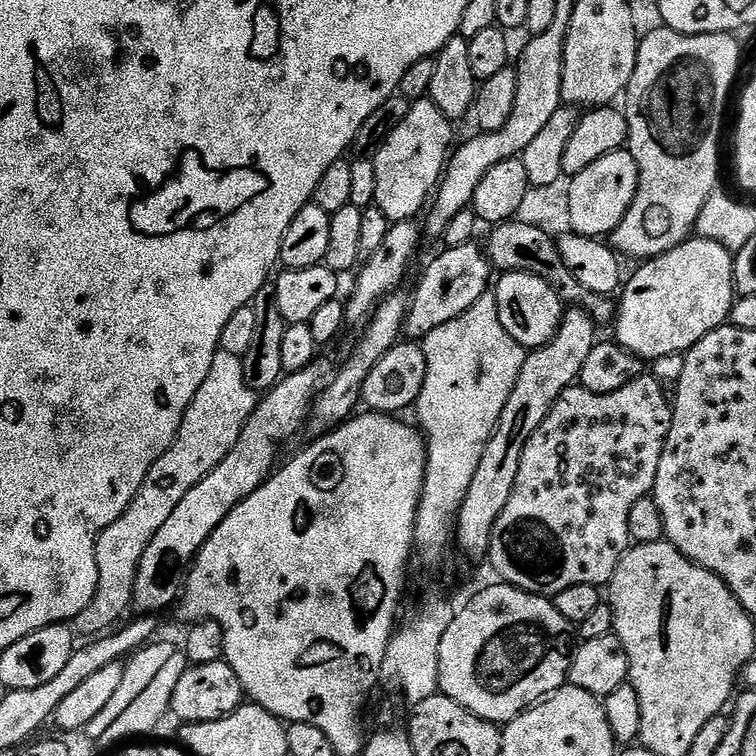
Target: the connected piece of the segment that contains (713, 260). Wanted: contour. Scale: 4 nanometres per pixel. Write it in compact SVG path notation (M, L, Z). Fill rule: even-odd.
M689 238L666 254L653 256L652 259L643 261L643 263L637 267L640 269L638 269L629 280L627 277L626 283L619 293L618 307L614 312L614 329L616 328L616 336L614 336L615 343L623 346L628 352L633 352L635 356L640 357L641 361L664 360L667 356L678 355L677 357L679 357L681 354L687 354L702 338L706 338L706 334L710 334L716 328L725 327L725 325L729 323L732 315L732 305L734 303L734 297L736 296L736 283L734 282L734 274L732 273L733 259L734 253L718 242L714 242L713 240L702 240L699 238Z

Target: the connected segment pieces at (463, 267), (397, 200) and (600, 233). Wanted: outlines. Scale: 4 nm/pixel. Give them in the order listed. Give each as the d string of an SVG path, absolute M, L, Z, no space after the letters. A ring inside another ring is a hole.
M473 242L445 247L441 256L436 256L424 268L416 289L410 292L408 301L408 316L404 319L403 335L409 341L420 342L430 334L430 330L438 330L438 326L446 326L458 314L470 310L482 294L489 291L490 281L494 276L494 269L488 262L488 257L482 251L481 245ZM488 279L489 284L488 284Z
M431 98L414 100L410 106L410 114L406 114L406 118L399 126L394 126L394 134L390 134L390 138L386 138L384 145L376 151L374 171L378 174L378 194L374 206L382 210L382 214L386 214L389 225L401 224L407 220L415 221L416 215L429 207L434 193L440 187L444 170L448 167L450 153L454 148L452 128L453 121L448 120L446 114L438 110L438 106L434 106Z
M626 150L611 152L594 166L586 166L582 174L572 177L570 186L570 222L572 231L583 236L607 237L624 221L626 210L634 202L638 190L638 166Z

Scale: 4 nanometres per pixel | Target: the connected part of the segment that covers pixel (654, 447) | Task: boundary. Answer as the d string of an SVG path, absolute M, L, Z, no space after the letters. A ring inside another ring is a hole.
M648 374L610 394L594 394L583 386L562 390L542 426L530 434L522 462L518 462L514 494L494 522L486 560L500 575L497 577L523 592L549 598L569 586L611 584L618 562L630 547L630 509L638 498L651 493L671 425L669 393L667 396L663 386Z

